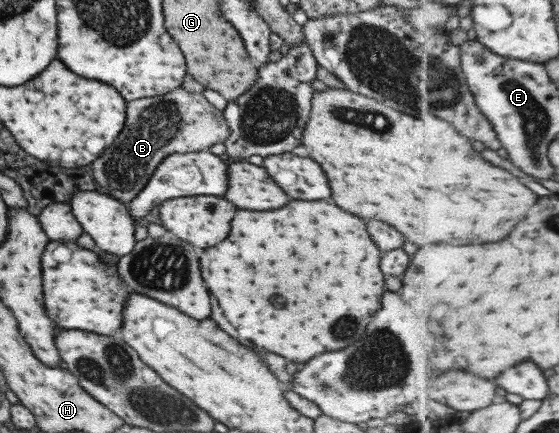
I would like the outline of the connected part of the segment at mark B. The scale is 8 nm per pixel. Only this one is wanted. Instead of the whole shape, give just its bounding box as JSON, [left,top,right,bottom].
[91,86,231,203]

